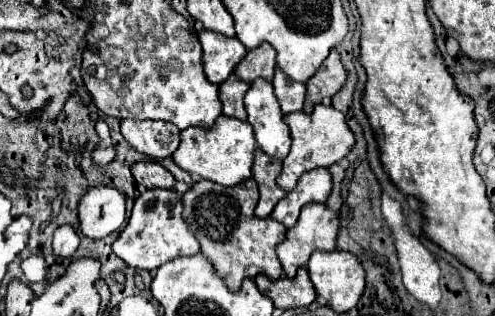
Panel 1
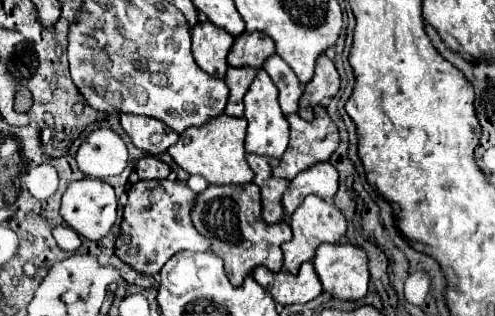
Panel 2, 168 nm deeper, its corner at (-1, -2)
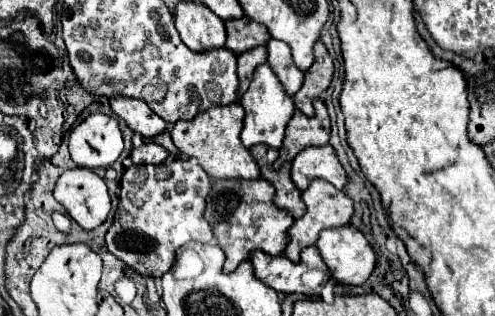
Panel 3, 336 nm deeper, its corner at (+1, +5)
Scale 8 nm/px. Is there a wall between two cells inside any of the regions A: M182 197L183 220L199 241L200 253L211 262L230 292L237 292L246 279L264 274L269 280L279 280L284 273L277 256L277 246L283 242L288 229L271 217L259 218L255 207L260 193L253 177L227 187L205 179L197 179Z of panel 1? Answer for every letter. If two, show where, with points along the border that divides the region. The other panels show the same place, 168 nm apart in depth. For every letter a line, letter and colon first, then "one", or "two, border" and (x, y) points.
A: one

